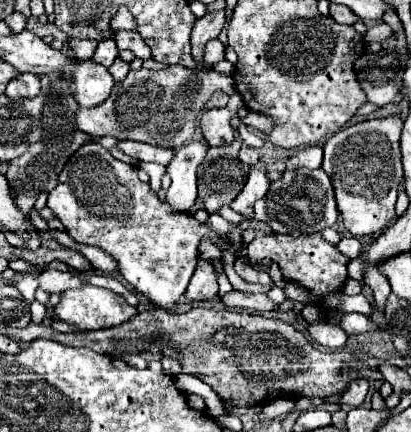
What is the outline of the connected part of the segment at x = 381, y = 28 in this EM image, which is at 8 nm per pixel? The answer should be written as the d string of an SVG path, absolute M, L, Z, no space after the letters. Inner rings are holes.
M381 22L381 24L375 24L375 26L371 26L367 32L365 32L365 36L363 36L363 42L373 42L373 40L385 40L385 38L389 38L393 32L391 32L391 28L385 24L385 22Z

